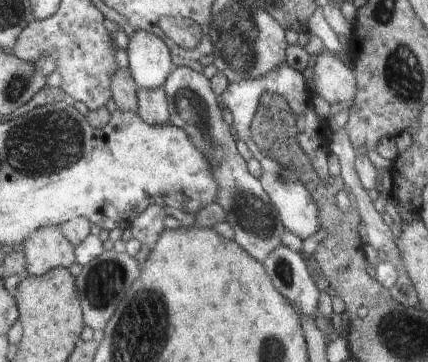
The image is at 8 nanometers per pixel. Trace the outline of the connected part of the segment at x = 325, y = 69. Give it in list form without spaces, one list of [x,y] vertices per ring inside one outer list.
[[[330,52],[317,57],[313,74],[313,90],[329,104],[343,103],[353,98],[359,87],[354,71]]]

